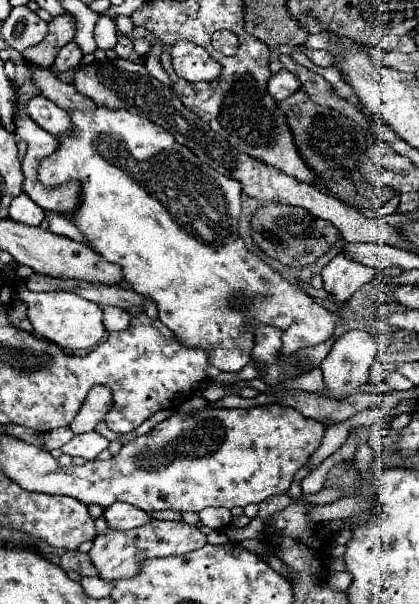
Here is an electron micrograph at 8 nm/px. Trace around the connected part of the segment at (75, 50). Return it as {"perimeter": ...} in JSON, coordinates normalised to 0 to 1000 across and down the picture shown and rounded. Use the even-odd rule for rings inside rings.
{"perimeter":[[[165,68],[155,78],[141,81],[141,88],[136,88],[136,94],[131,94],[126,108],[122,108],[122,118],[150,121],[150,118],[179,114],[179,111],[189,111],[193,94],[198,94],[198,88],[193,88],[193,81],[184,78],[184,71],[179,71],[179,68]]]}

